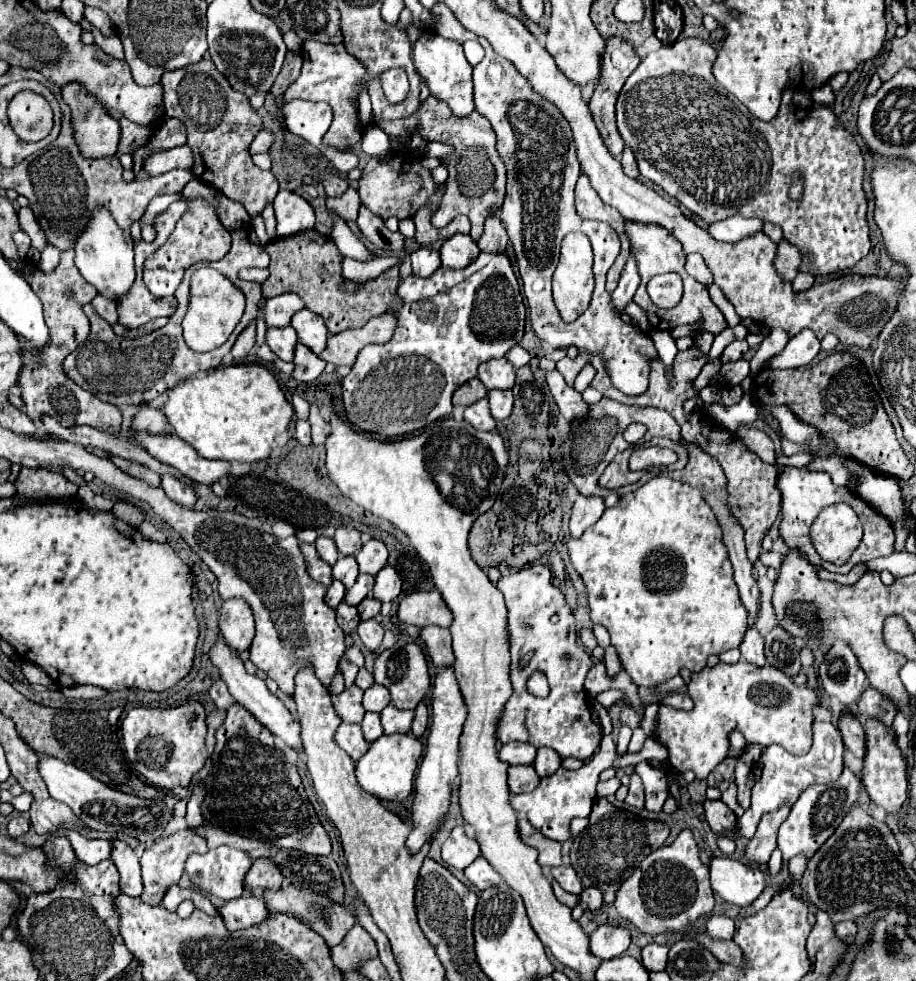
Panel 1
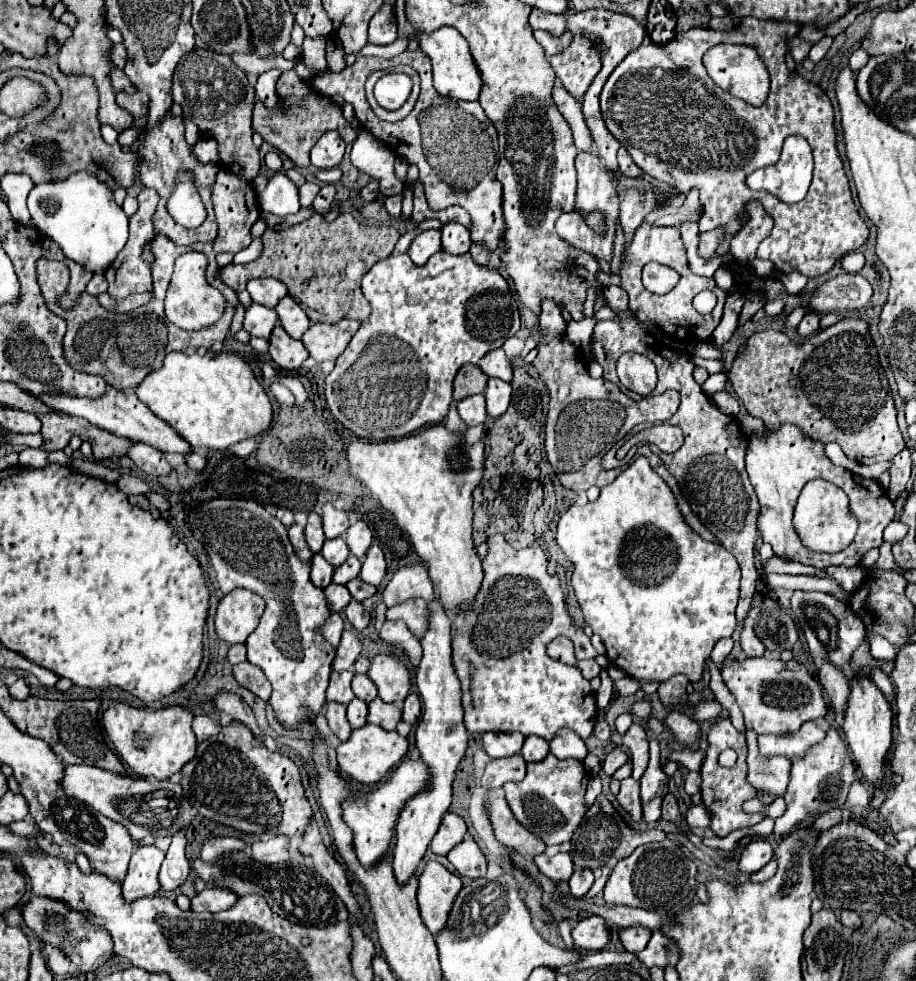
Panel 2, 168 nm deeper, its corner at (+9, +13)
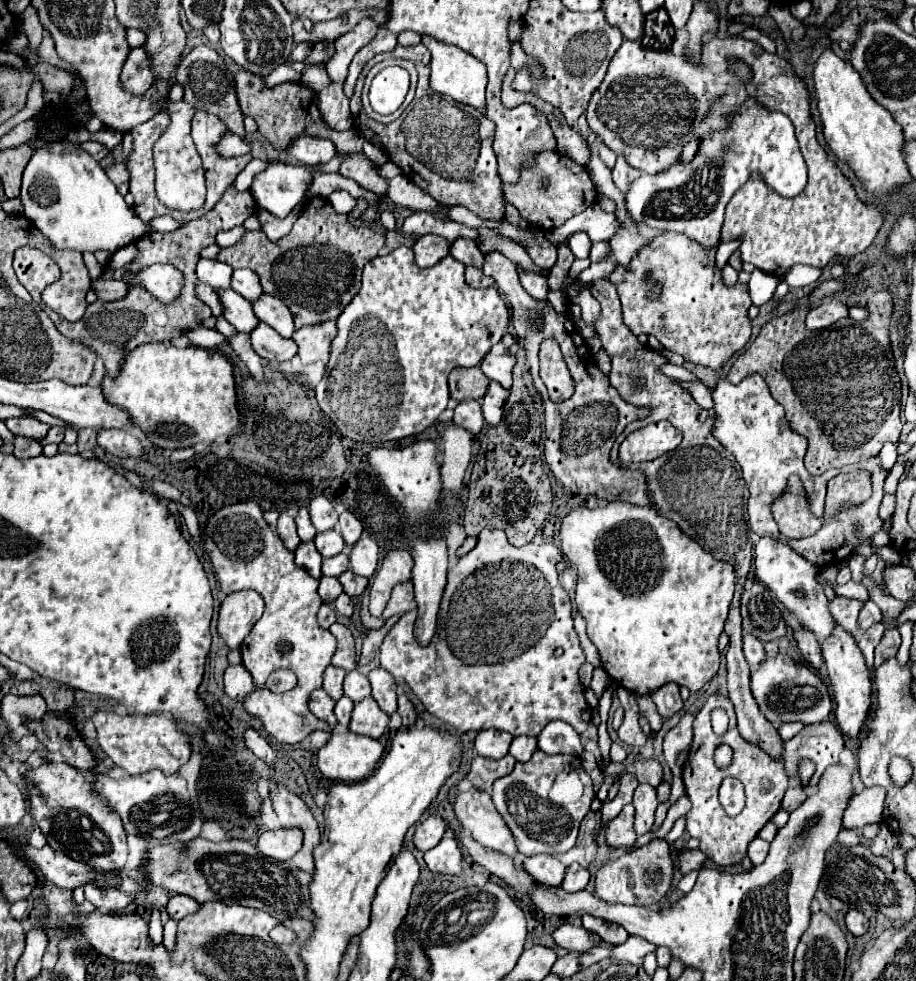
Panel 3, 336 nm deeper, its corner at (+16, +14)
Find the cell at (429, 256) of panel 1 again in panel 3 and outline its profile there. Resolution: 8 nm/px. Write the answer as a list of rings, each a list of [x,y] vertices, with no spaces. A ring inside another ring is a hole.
[[[424,235],[414,243],[416,263],[420,267],[434,267],[438,261],[450,255],[450,241],[438,235]]]

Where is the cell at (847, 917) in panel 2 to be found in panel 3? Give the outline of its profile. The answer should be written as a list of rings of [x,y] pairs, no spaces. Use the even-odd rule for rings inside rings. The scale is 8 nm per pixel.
[[[852,909],[848,915],[846,915],[846,927],[848,931],[854,935],[854,937],[862,937],[868,929],[870,929],[870,921],[868,917],[858,911],[858,909]]]

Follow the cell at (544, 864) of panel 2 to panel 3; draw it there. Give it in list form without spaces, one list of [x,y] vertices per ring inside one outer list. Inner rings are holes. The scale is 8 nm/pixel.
[[[536,855],[524,859],[526,871],[544,885],[560,885],[566,873],[566,867],[554,855]]]

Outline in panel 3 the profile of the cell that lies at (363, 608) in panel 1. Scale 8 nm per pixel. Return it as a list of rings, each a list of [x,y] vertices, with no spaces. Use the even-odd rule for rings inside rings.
[[[344,571],[338,579],[340,579],[342,587],[344,587],[344,593],[350,595],[350,597],[358,597],[368,585],[368,579],[364,579],[360,575],[354,575],[352,571]]]

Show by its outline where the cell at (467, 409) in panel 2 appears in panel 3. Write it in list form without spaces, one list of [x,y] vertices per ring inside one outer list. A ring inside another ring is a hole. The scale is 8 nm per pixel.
[[[478,401],[458,403],[458,407],[454,409],[454,423],[464,427],[466,431],[470,431],[472,435],[478,435],[480,429],[484,427],[484,417],[482,417],[482,411],[480,411],[480,403]]]

